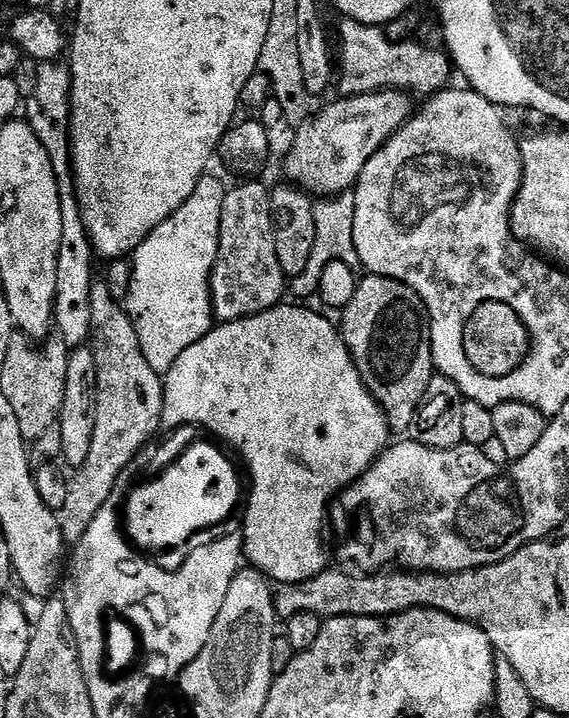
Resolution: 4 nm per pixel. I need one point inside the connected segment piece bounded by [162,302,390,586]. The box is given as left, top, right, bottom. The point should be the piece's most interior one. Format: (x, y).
(289, 365)

